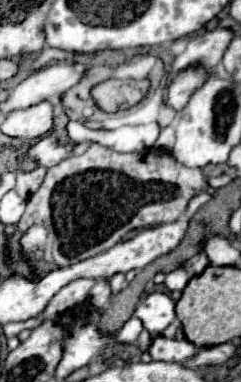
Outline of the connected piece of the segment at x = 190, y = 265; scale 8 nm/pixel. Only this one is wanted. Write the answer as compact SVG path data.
M201 251L201 253L197 253L195 257L191 257L189 261L185 261L183 267L185 267L185 271L189 273L189 277L197 277L197 275L201 275L209 265L211 265L211 263L209 263L205 251Z

